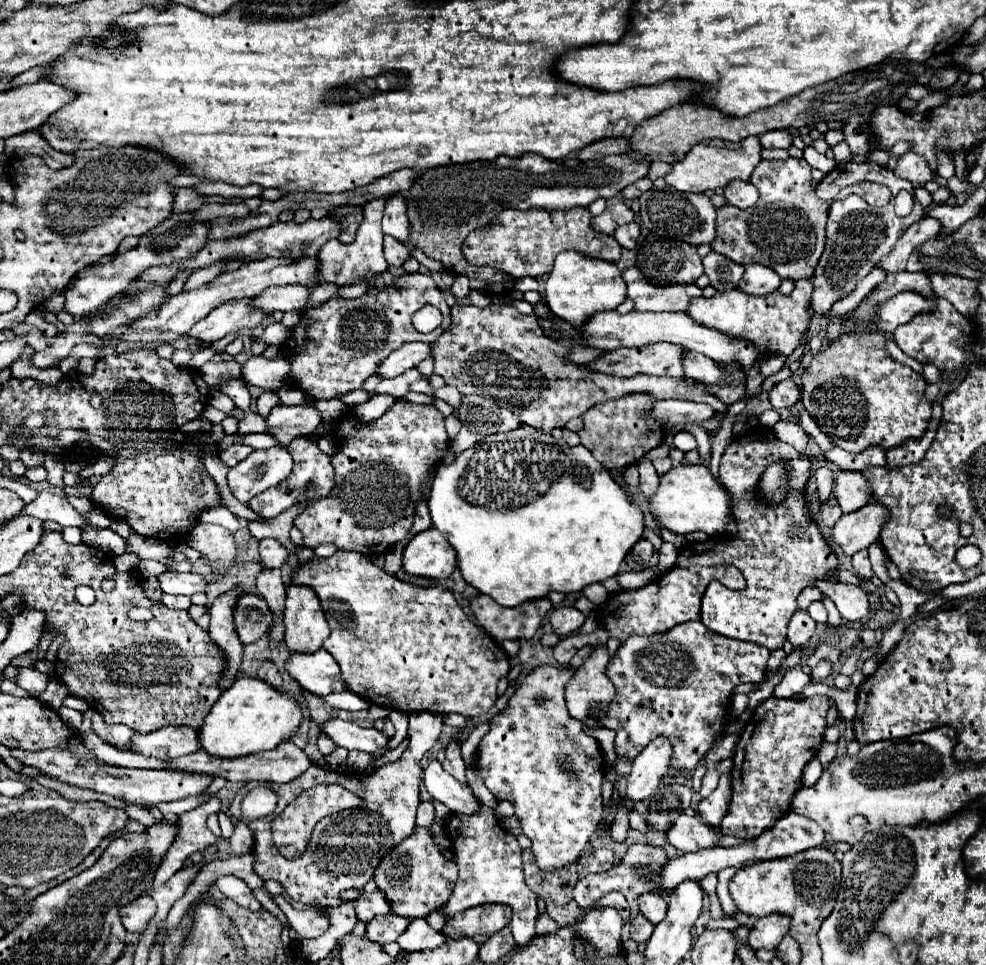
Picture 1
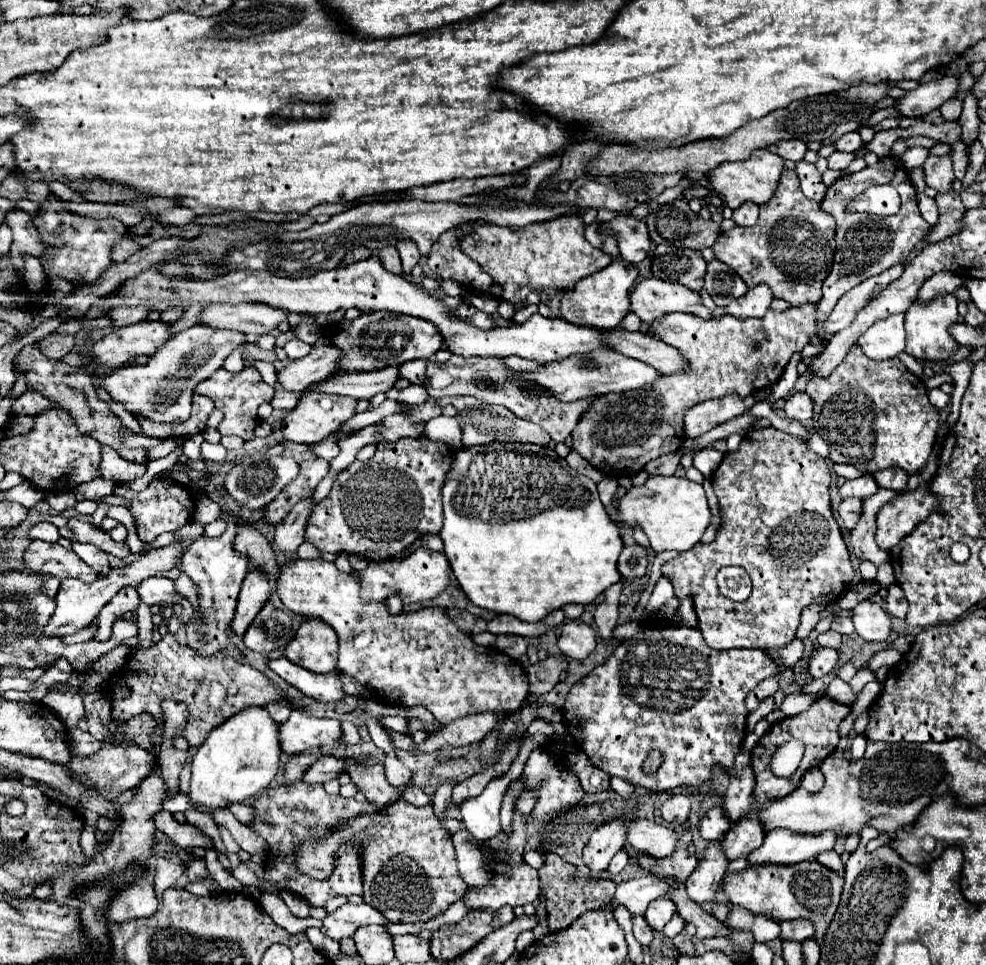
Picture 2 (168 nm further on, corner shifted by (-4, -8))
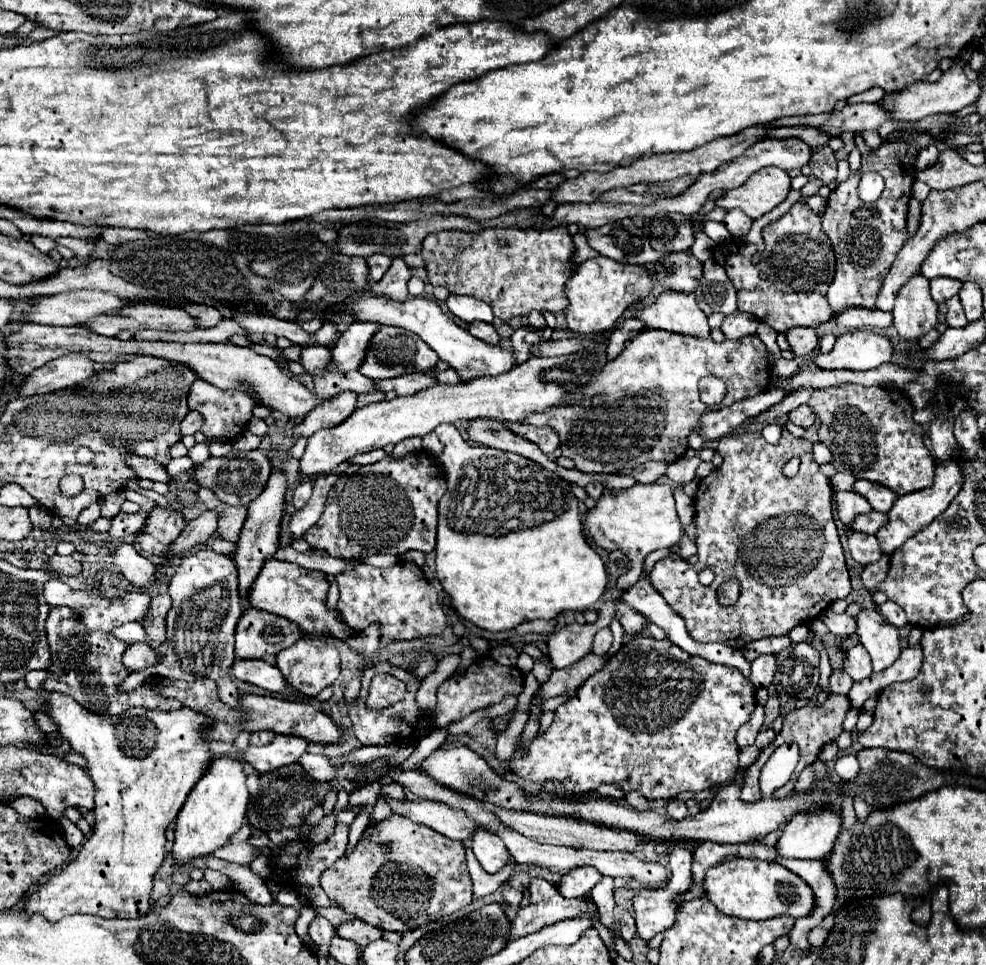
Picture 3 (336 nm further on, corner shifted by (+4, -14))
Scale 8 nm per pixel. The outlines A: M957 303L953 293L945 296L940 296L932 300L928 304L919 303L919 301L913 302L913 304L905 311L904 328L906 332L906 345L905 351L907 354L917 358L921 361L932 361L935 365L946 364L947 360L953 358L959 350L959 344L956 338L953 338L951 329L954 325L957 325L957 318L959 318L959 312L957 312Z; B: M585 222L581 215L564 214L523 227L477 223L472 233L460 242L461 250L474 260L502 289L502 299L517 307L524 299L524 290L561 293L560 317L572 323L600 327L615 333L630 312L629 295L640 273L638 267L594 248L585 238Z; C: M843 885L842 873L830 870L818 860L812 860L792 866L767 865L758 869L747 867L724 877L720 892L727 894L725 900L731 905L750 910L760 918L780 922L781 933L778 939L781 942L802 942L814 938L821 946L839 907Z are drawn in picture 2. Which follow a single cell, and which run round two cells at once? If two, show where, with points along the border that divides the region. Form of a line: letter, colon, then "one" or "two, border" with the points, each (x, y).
A: one
B: two, border (616, 259), (599, 271), (579, 279), (570, 289), (558, 291)
C: two, border (780, 922), (795, 918), (805, 919), (813, 927), (812, 937)

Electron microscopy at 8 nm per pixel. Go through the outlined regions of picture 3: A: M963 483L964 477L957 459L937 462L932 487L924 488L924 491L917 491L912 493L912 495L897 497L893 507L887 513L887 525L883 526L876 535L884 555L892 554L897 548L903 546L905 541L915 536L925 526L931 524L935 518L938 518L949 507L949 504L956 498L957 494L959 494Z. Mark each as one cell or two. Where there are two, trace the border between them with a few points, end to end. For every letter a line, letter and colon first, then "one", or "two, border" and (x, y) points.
A: one

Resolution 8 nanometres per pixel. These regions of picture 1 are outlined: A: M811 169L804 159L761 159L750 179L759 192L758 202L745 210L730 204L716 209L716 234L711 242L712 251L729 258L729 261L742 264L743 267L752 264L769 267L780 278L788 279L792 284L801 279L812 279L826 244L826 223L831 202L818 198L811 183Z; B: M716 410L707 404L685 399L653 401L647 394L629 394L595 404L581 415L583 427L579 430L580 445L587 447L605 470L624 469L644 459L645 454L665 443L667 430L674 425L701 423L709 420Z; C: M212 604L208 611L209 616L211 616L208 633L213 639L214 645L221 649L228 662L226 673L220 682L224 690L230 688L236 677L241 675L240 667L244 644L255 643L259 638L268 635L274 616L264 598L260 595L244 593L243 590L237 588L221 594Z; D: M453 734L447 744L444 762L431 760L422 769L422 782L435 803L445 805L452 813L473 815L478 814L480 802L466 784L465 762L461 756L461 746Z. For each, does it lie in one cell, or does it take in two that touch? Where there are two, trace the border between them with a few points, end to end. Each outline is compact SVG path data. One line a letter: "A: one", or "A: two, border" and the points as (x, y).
A: one
B: two, border (654, 401), (647, 415), (667, 428)
C: two, border (243, 592), (238, 597), (233, 609), (233, 626), (237, 637), (243, 644)
D: two, border (442, 763), (441, 765), (444, 769), (465, 783)

